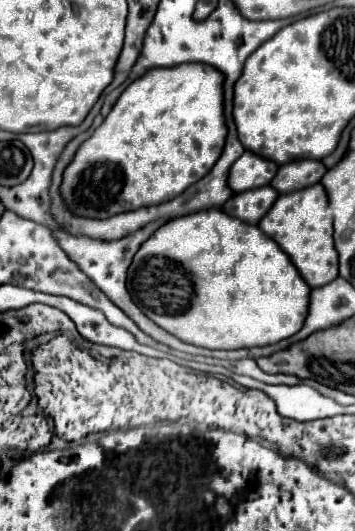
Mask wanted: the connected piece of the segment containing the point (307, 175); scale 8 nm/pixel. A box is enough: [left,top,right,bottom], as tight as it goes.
[271,160,327,194]

